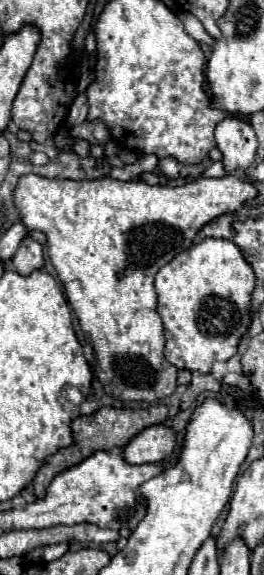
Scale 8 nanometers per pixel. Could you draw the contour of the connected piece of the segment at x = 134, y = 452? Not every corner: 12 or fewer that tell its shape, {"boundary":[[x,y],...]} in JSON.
{"boundary":[[155,424],[129,440],[129,464],[155,464],[175,452],[175,432]]}

